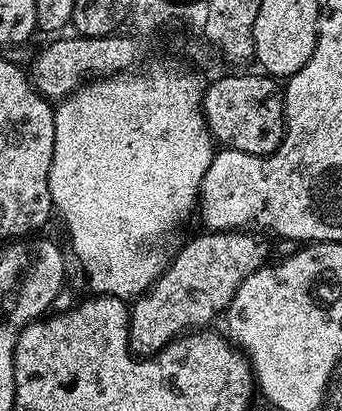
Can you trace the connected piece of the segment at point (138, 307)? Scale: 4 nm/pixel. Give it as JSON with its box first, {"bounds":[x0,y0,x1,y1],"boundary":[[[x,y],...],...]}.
{"bounds":[125,231,271,358],"boundary":[[[232,231],[229,233],[200,232],[200,237],[187,241],[179,249],[179,254],[172,261],[166,262],[165,268],[159,274],[159,278],[152,283],[151,288],[142,297],[134,298],[129,309],[129,324],[125,332],[130,344],[132,354],[140,358],[149,357],[161,352],[161,350],[174,341],[176,337],[184,336],[188,331],[199,331],[207,325],[215,316],[222,314],[231,304],[233,295],[249,275],[256,273],[268,264],[271,249],[262,241],[264,238],[255,231]]]}

